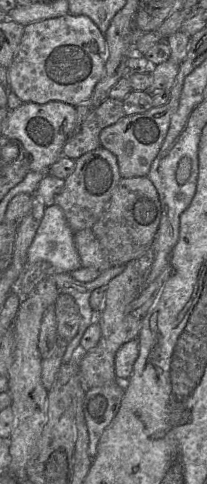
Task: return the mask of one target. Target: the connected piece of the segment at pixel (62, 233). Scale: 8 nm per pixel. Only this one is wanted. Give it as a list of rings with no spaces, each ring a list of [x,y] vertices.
[[[57,204],[46,207],[28,248],[26,265],[47,261],[53,273],[70,273],[82,268],[73,233]]]

